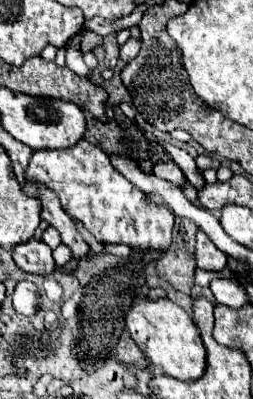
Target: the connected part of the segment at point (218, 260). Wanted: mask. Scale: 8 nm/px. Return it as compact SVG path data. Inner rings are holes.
M198 230L196 234L196 264L202 270L212 270L212 272L220 272L226 268L226 254L222 254L222 250L218 250L210 238L206 238L206 234L202 234L202 230Z

